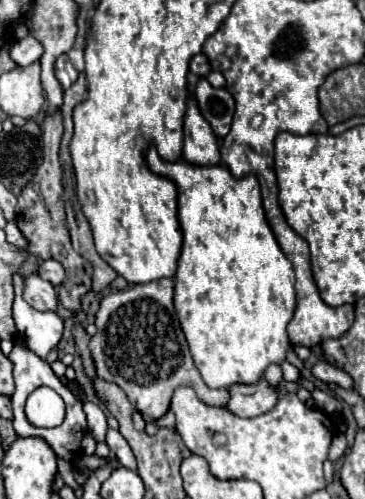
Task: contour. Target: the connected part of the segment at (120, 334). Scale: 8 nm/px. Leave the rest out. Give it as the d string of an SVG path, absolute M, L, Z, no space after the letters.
M171 278L111 292L101 300L95 326L97 334L91 338L91 354L99 376L123 388L141 414L147 414L153 420L161 418L169 410L173 390L179 386L193 386L197 396L209 406L227 404L229 390L209 388L199 370L195 370L187 340L183 338L183 330L173 308Z

